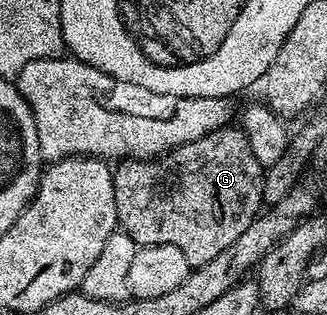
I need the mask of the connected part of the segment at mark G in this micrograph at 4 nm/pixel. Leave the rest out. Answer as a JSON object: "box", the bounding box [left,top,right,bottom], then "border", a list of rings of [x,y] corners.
{"box":[113,125,264,268],"border":[[[234,125],[209,132],[209,136],[201,136],[189,144],[181,144],[158,160],[128,158],[120,161],[113,170],[118,229],[129,234],[136,247],[173,244],[173,248],[181,248],[181,252],[185,252],[185,260],[192,268],[200,266],[229,248],[229,244],[233,244],[233,240],[237,240],[237,236],[241,236],[241,232],[245,232],[260,213],[263,172],[264,167],[259,165],[257,156],[253,156],[253,148],[249,148],[245,132]]]}

